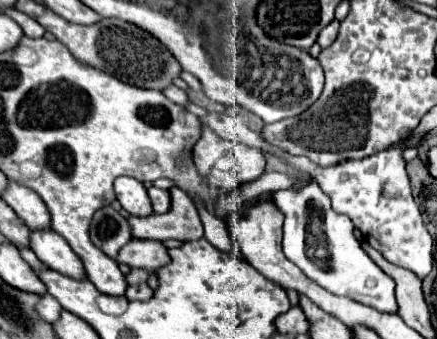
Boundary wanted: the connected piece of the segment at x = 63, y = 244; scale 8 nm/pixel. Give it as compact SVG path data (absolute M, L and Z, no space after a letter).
M33 231L31 249L49 269L55 269L67 277L77 277L79 281L87 279L87 273L83 273L83 263L67 245L67 241L55 231Z

